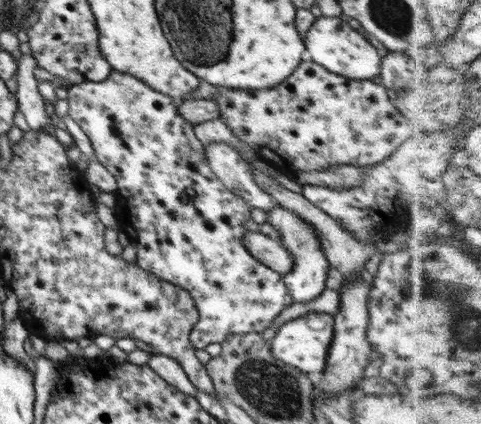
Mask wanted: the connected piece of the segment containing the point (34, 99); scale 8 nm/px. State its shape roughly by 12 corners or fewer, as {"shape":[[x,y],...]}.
{"shape":[[32,54],[17,63],[16,98],[31,130],[53,125]]}

